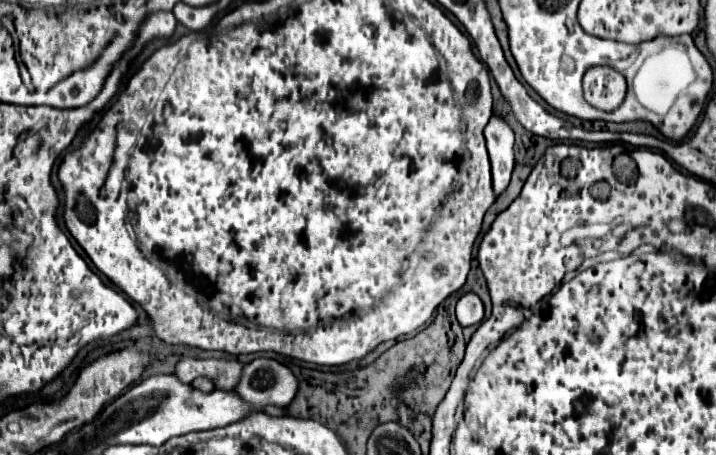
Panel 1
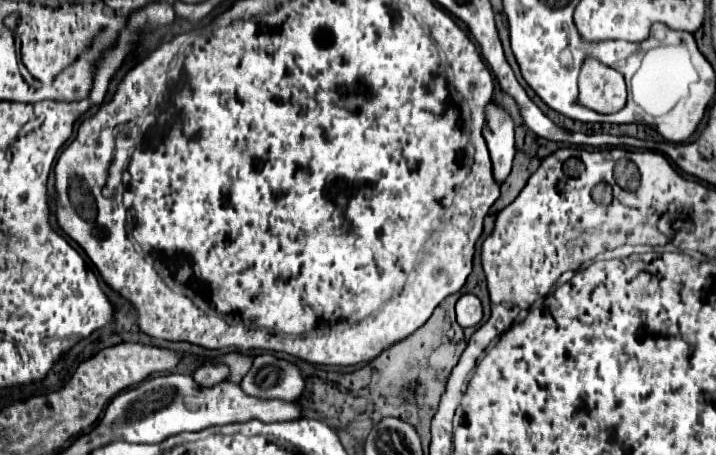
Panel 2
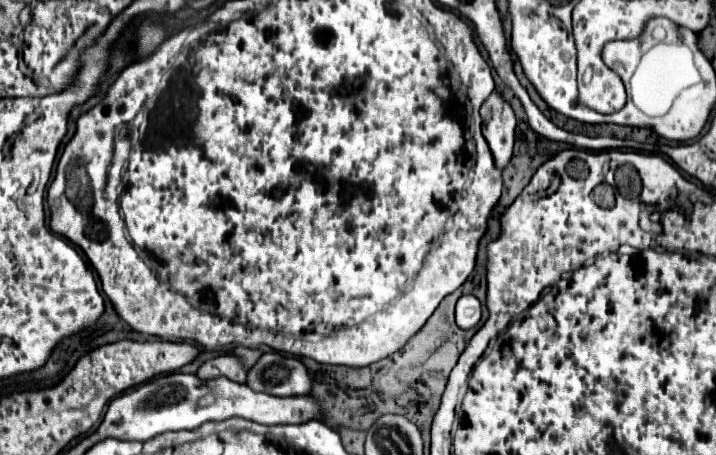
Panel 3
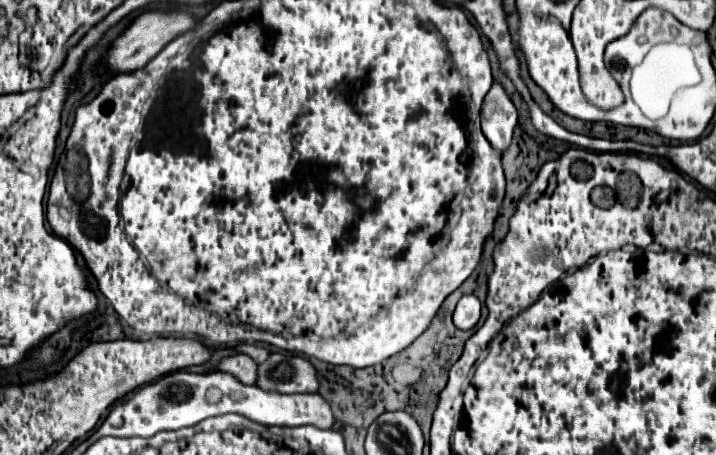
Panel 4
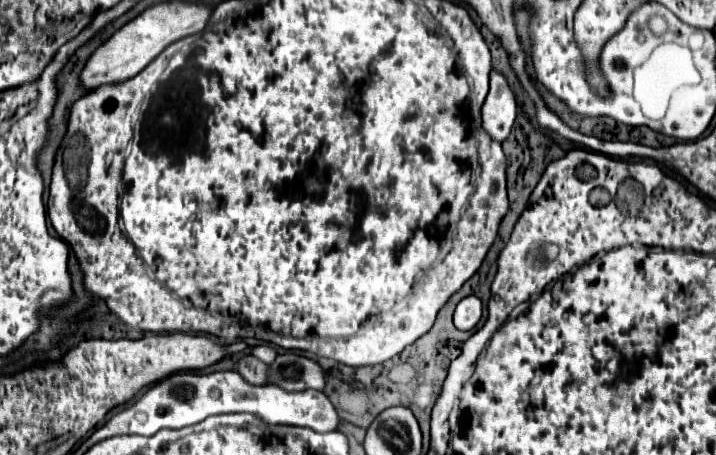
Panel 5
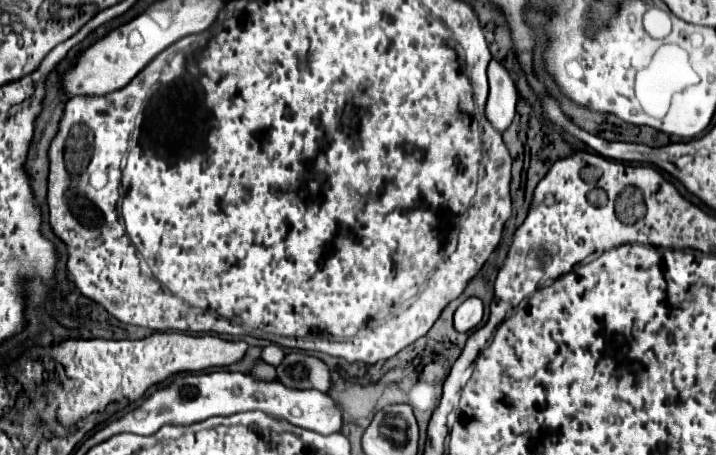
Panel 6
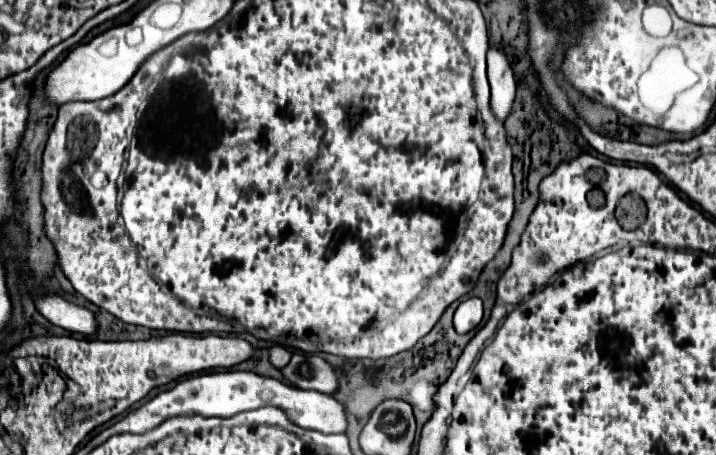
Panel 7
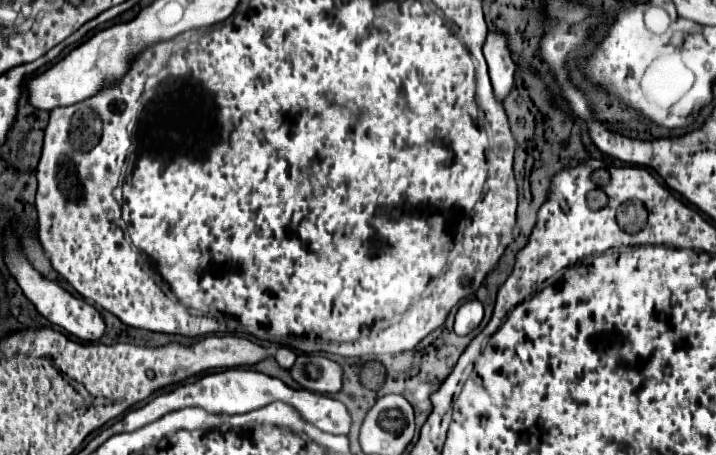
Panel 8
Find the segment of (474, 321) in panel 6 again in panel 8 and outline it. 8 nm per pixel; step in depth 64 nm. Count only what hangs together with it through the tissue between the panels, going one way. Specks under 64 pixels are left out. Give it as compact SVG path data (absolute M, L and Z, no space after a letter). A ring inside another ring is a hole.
M468 300L468 302L464 302L458 308L458 312L456 312L454 332L458 336L464 336L464 334L472 332L482 322L482 316L484 316L484 310L482 310L482 302L480 300Z

